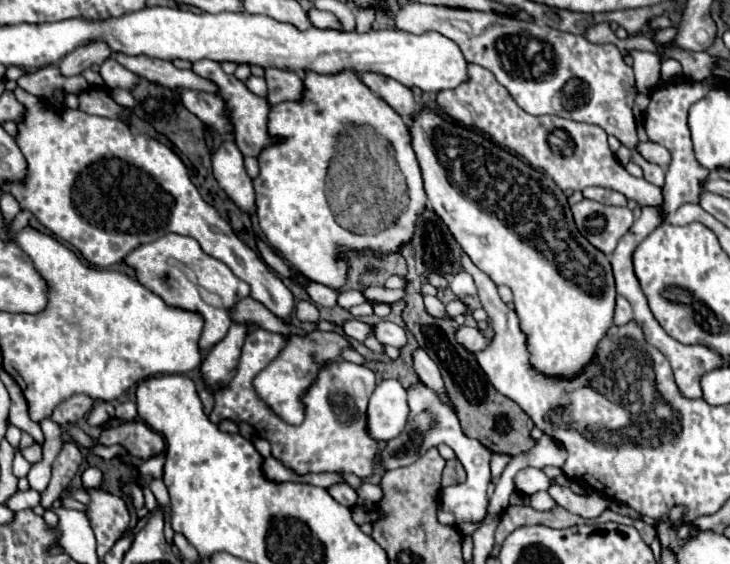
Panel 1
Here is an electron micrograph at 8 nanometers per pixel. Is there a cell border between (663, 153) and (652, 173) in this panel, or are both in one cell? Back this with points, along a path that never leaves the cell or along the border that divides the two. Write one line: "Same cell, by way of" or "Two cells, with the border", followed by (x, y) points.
Two cells, with the border (636, 152), (642, 154), (644, 159), (648, 159), (648, 161), (654, 162), (655, 164), (661, 166), (661, 168), (666, 169)

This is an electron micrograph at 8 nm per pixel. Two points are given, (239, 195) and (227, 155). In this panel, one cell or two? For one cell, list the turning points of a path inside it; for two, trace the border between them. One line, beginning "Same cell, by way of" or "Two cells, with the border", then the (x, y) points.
Same cell, by way of (222, 178)

